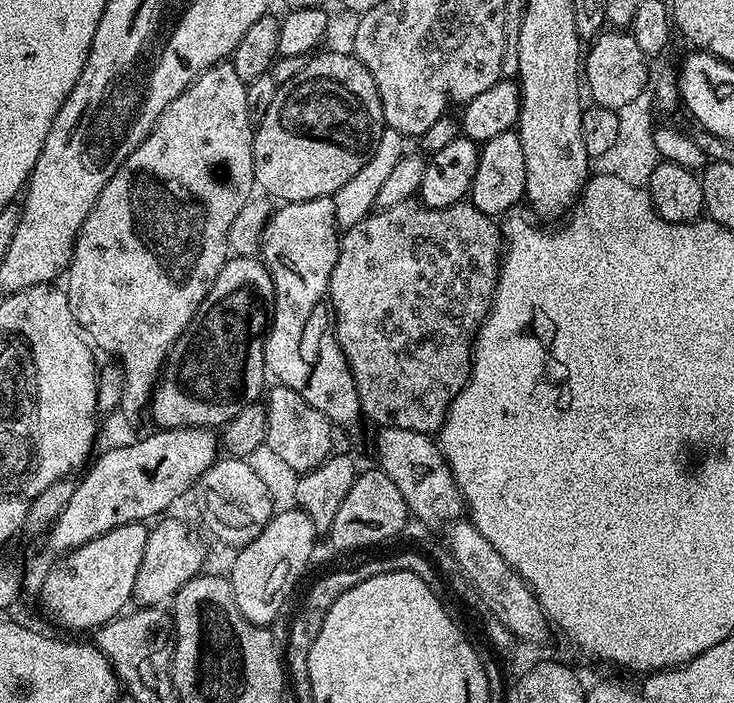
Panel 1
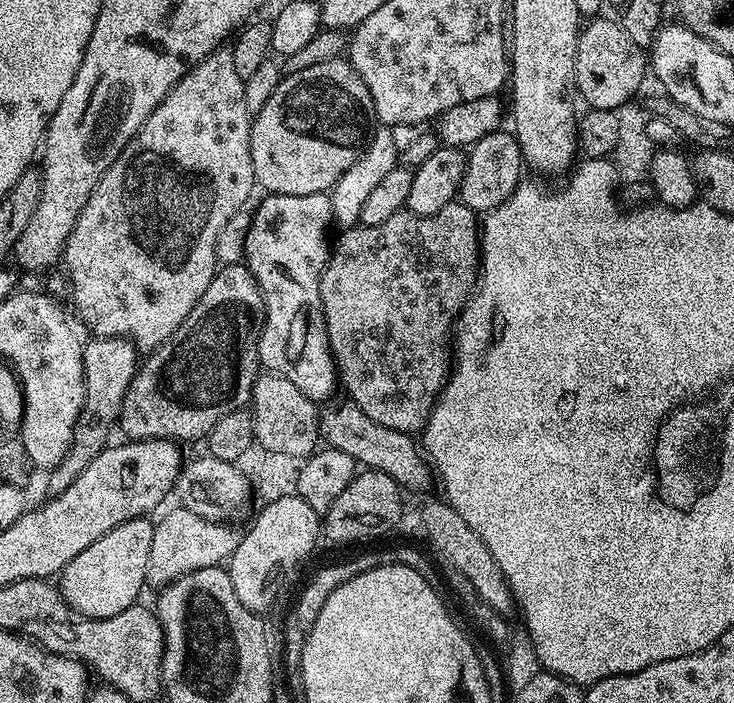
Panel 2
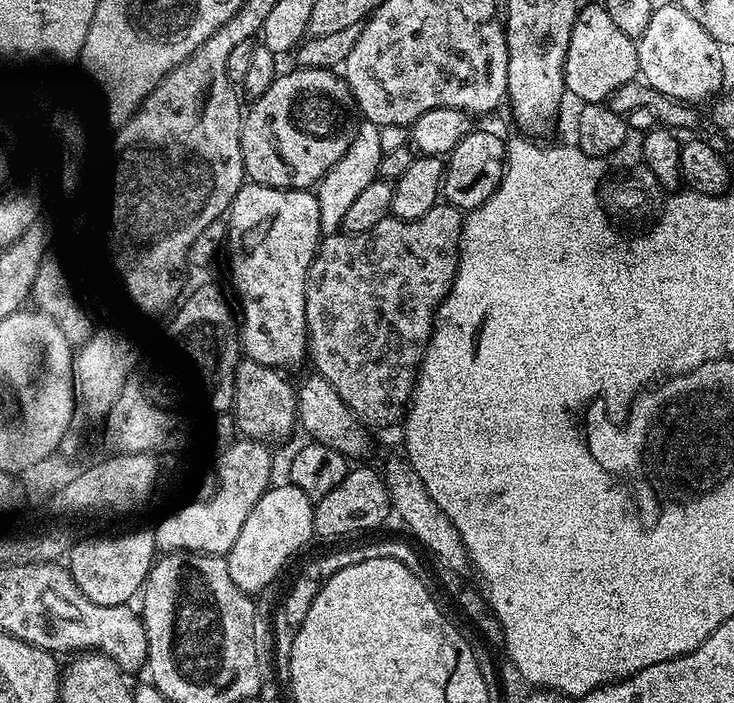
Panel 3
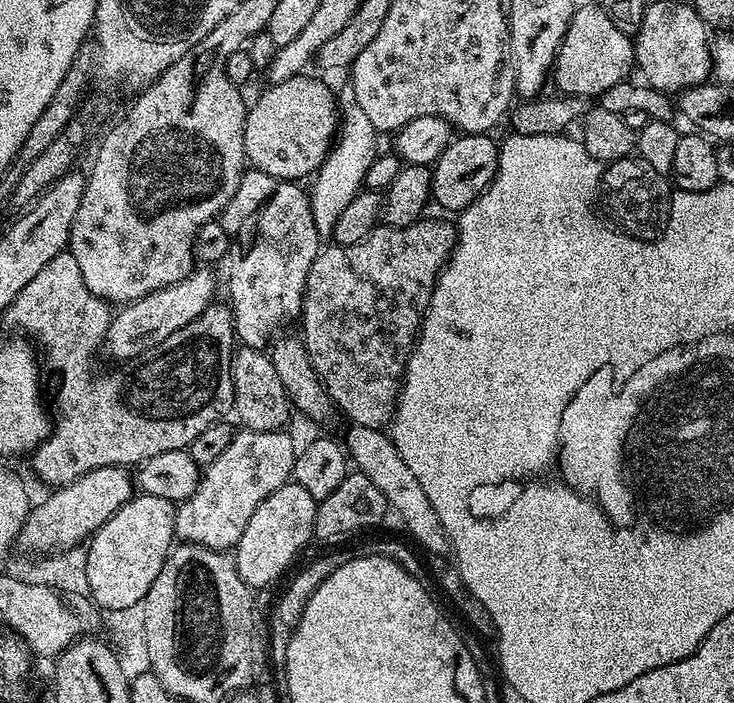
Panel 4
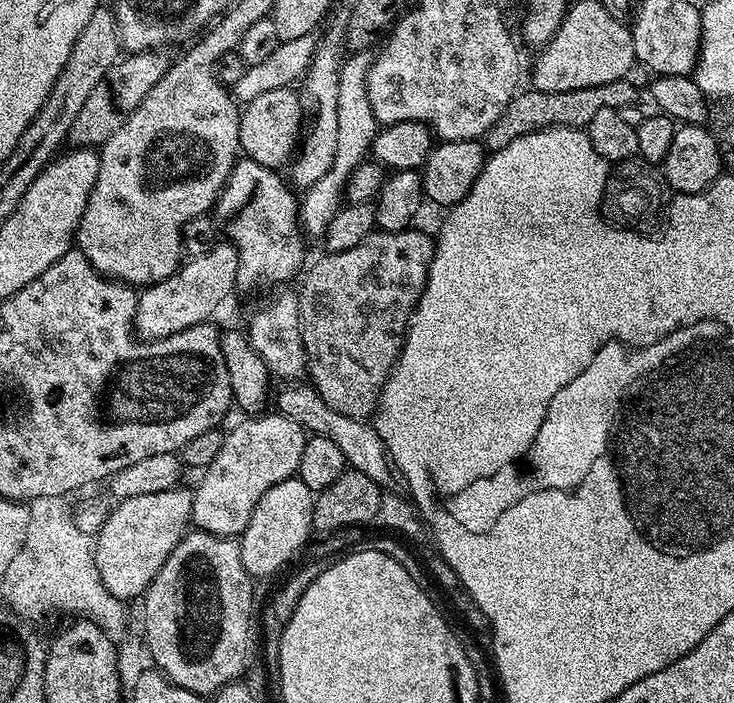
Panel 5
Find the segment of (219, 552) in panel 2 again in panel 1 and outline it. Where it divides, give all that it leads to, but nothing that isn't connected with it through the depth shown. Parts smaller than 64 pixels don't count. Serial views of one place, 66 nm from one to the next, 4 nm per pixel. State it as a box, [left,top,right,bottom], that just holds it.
[132,520,204,608]

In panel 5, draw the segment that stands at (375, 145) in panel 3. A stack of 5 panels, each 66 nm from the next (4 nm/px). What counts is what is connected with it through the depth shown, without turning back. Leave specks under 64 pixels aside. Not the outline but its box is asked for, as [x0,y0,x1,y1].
[298,52,378,238]

